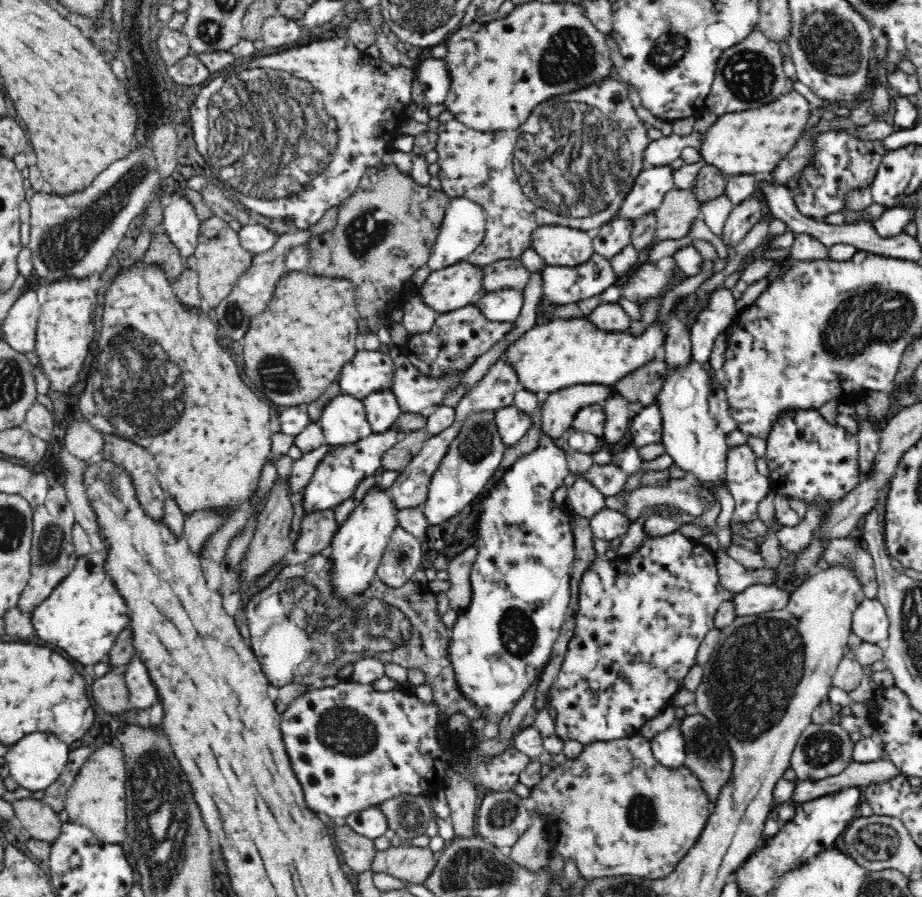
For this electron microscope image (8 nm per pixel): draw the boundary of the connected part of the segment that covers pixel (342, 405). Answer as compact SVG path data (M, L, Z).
M343 393L332 398L331 402L324 408L321 418L315 423L322 428L328 445L349 445L373 434L363 402Z

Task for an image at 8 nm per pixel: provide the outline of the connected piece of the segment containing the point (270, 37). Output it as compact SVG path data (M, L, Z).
M274 14L262 23L259 37L264 41L264 46L278 48L286 44L294 45L298 38L304 38L304 34L299 22Z

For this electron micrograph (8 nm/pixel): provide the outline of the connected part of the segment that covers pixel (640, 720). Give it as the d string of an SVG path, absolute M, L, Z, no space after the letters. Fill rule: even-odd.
M676 531L656 538L645 536L639 549L629 556L616 556L612 560L598 556L583 572L579 584L579 606L575 615L575 631L568 643L562 669L549 688L550 704L556 710L556 718L554 719L554 725L556 725L556 728L554 728L555 736L563 741L578 741L584 746L594 741L630 738L630 736L639 734L643 724L646 724L648 720L653 719L654 716L671 705L674 694L683 687L683 678L686 678L690 669L697 664L698 648L702 644L702 640L706 638L706 634L714 628L714 616L716 616L718 608L725 600L732 599L732 593L721 585L714 554L715 552L701 540L686 538Z

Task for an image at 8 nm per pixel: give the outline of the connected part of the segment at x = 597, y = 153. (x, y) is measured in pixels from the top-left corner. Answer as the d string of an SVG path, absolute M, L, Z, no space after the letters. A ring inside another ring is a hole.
M612 77L602 79L594 84L586 85L584 88L579 88L569 93L550 97L538 103L532 109L528 118L516 130L482 132L470 129L464 123L458 121L456 116L448 110L442 111L438 117L439 127L437 130L437 145L435 151L439 154L437 158L437 163L440 165L438 178L440 179L440 183L442 183L442 191L451 199L460 197L468 198L468 200L479 204L485 212L484 238L480 246L477 246L474 252L467 258L470 264L479 266L482 269L498 260L520 257L520 254L532 246L532 232L538 226L558 224L593 233L602 225L606 224L606 222L612 220L614 216L617 216L623 200L629 194L629 190L633 188L636 176L640 174L640 171L645 166L643 162L644 151L651 141L647 133L648 126L636 115L635 107L632 105L630 99L628 99L628 89L626 89L623 83Z

